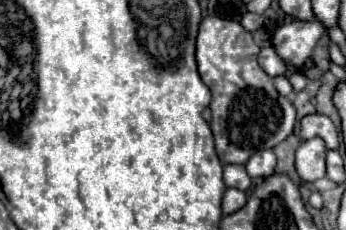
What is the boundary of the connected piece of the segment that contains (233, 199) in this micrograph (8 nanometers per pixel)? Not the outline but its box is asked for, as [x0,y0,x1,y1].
[222,188,246,214]

